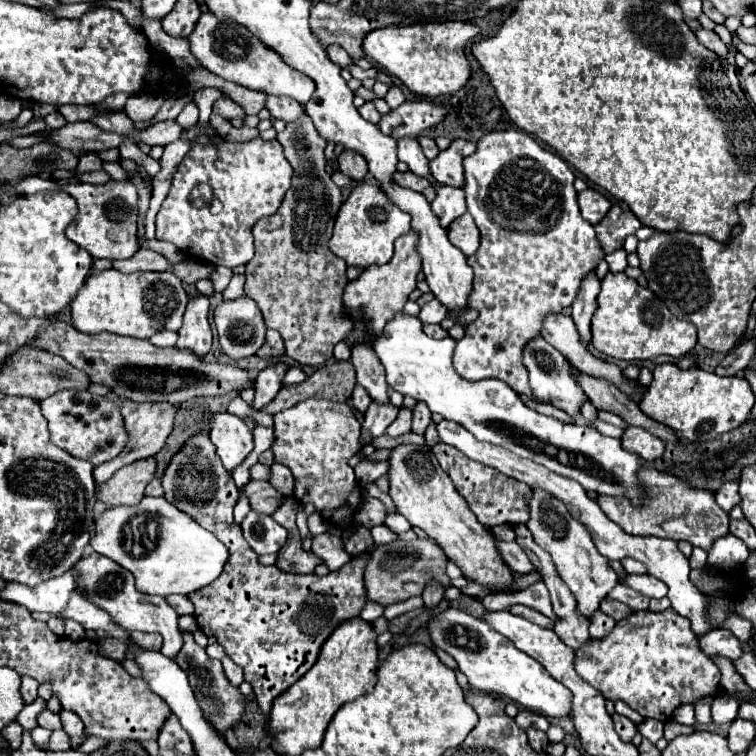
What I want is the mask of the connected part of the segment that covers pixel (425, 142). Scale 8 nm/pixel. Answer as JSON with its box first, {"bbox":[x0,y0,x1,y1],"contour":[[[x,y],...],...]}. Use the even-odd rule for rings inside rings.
{"bbox":[418,138,438,160],"contour":[[[418,138],[418,142],[420,142],[420,146],[422,146],[422,150],[424,150],[424,156],[428,158],[428,160],[434,160],[436,156],[438,156],[438,146],[436,146],[436,142],[432,140],[432,138]]]}

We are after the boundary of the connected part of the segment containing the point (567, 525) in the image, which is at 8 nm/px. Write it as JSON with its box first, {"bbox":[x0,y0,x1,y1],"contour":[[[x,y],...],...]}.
{"bbox":[526,486,618,618],"contour":[[[532,486],[530,490],[532,490],[532,498],[528,500],[530,518],[526,526],[532,532],[534,542],[542,546],[546,552],[550,552],[560,578],[566,582],[566,586],[572,590],[572,594],[578,600],[578,612],[590,618],[590,614],[598,610],[602,598],[618,584],[618,574],[610,568],[608,558],[598,554],[586,526],[574,520],[566,510],[566,506],[558,502],[558,498],[546,494],[546,490],[538,490],[538,486],[536,488]]]}

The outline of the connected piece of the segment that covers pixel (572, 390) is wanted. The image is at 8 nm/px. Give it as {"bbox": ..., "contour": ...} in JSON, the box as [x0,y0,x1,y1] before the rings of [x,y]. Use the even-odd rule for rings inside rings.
{"bbox":[522,336,586,418],"contour":[[[542,336],[530,340],[530,342],[526,344],[524,354],[522,354],[522,364],[524,364],[526,370],[528,370],[530,388],[532,388],[534,396],[536,396],[538,400],[550,402],[552,406],[564,410],[564,412],[570,414],[572,418],[576,418],[576,416],[580,414],[580,406],[582,406],[582,402],[586,400],[586,394],[584,394],[582,388],[574,382],[574,376],[570,374],[568,360],[566,360],[558,350],[554,350],[554,346],[550,346]]]}

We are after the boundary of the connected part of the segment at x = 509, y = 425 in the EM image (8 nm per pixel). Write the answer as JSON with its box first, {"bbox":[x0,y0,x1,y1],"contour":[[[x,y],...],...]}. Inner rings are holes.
{"bbox":[342,308,644,506],"contour":[[[342,308],[344,316],[352,320],[354,328],[344,338],[344,342],[352,348],[356,344],[370,344],[376,352],[378,360],[386,368],[388,384],[400,392],[402,396],[412,396],[426,406],[440,414],[446,420],[458,422],[466,430],[470,430],[478,440],[504,446],[506,450],[538,462],[552,472],[564,474],[580,482],[588,492],[606,494],[606,496],[628,496],[636,506],[644,498],[644,490],[636,484],[636,472],[642,466],[642,460],[626,452],[620,446],[618,438],[602,436],[598,430],[578,424],[564,424],[556,418],[538,414],[530,410],[506,382],[498,380],[480,380],[480,382],[466,382],[456,374],[452,368],[452,352],[456,342],[446,336],[444,340],[434,340],[422,332],[420,320],[416,316],[408,316],[404,312],[394,314],[392,320],[386,322],[384,332],[372,336],[368,332],[368,320],[364,316],[356,318],[348,308]],[[582,454],[590,460],[590,464],[598,470],[594,474],[590,468],[578,468],[574,458]]]}

